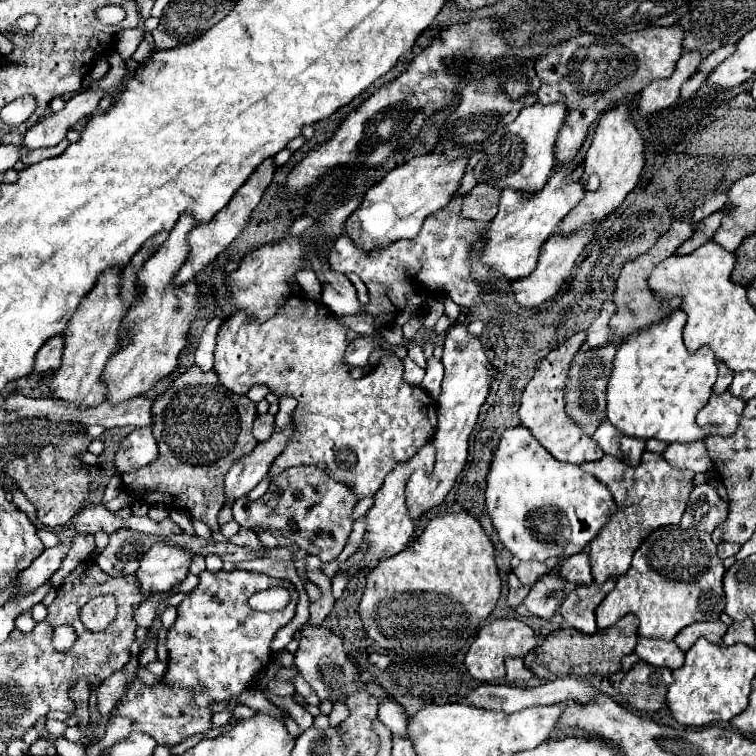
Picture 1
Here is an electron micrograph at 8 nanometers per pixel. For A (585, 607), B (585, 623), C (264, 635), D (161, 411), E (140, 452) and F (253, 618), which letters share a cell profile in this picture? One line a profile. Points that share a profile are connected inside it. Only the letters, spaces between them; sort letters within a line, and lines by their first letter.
A B
C F
D
E

